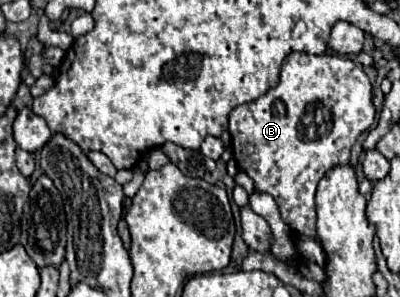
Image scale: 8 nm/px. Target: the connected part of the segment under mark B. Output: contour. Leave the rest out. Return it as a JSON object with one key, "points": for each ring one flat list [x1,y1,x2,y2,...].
{"points":[[291,53,285,57,283,65,281,65,281,73,279,73,279,83,275,87,271,87,265,95,261,95,257,101,253,103,245,103,245,105,239,105,231,111,229,115,229,133,231,133,231,151,233,151,233,159,237,161,237,167,241,171,245,171,253,181,255,181,255,191,265,191,267,195,271,195,281,211,281,219,293,229,293,231,299,231,307,237,313,237,317,239,315,235,315,221,317,221,317,215,315,215,315,191,317,191,317,185,319,181,327,175,327,171,331,171,333,167,337,165,345,165,349,163,349,155,351,155,351,149,357,141,357,137,367,131,371,125,375,123,375,105,373,105,373,93,371,93,371,83,367,79,367,75,363,73,361,67,357,67,349,57,339,57,339,55,307,55,307,53]]}

